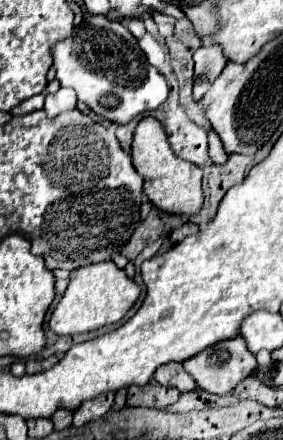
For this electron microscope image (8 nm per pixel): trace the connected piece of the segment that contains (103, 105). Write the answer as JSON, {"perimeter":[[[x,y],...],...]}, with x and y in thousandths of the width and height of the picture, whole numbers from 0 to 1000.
{"perimeter":[[[300,36],[237,91],[187,105],[187,150],[216,195],[258,200],[286,232],[406,282],[456,282],[477,264],[562,245],[597,218],[583,177],[519,141],[470,77],[420,45],[371,36]]]}

